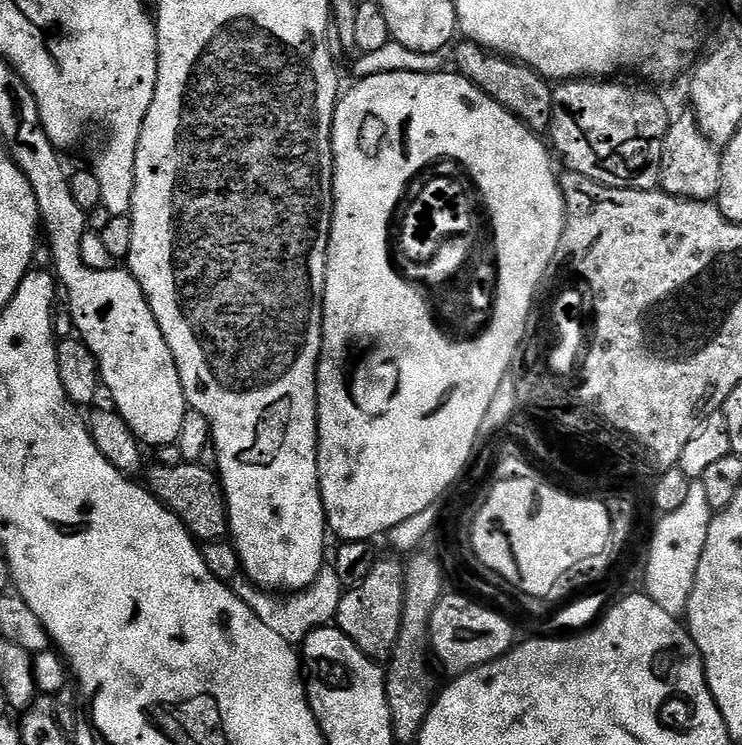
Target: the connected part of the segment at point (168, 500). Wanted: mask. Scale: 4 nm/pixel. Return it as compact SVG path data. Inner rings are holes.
M180 462L177 465L177 468L171 468L168 464L149 467L146 472L148 491L176 515L193 540L207 542L225 539L229 535L228 503L224 501L224 487L220 484L219 475L204 470L196 462Z

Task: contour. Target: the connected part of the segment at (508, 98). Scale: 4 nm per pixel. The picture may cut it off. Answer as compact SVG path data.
M465 39L464 44L455 45L456 53L452 60L455 71L465 76L482 94L494 98L498 106L502 106L514 118L518 118L531 132L544 134L550 126L550 114L552 113L552 90L553 85L539 76L533 68L525 64L517 64L509 60L507 56L500 56L496 52L489 52L488 49L476 44L473 40Z

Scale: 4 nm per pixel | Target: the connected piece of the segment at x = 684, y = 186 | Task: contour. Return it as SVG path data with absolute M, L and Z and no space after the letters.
M684 110L681 116L671 117L668 132L662 142L660 155L660 183L663 191L682 200L715 201L720 177L720 152L717 145L709 143L697 128L696 117Z

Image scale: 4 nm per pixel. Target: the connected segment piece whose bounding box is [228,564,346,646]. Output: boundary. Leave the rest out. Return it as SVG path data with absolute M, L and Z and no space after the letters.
M330 564L325 565L310 587L288 597L271 594L260 589L243 572L235 575L228 584L232 592L238 598L242 598L270 630L277 632L294 646L301 645L314 629L327 627L335 621L338 606L346 591L341 584L341 578L339 578L336 568Z

